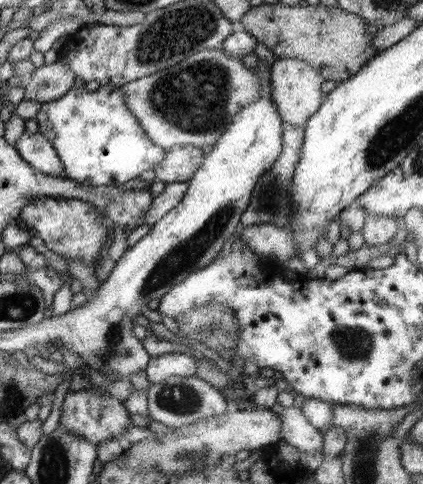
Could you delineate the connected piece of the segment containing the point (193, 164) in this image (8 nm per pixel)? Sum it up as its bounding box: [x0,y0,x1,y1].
[153,146,205,183]

